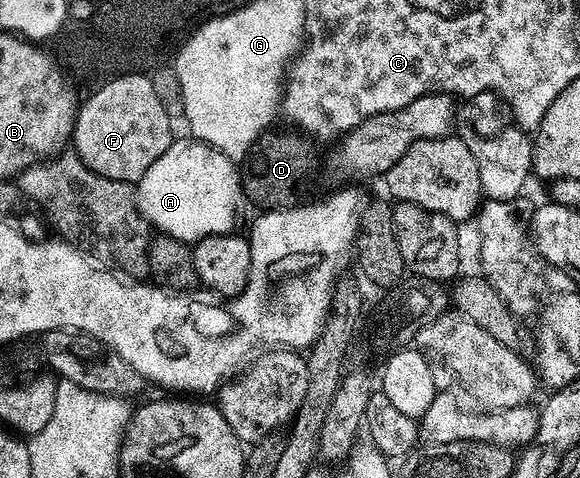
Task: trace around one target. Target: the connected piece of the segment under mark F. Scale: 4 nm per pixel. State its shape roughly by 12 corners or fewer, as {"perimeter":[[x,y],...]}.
{"perimeter":[[151,76],[108,81],[75,114],[74,151],[137,183],[174,132]]}

